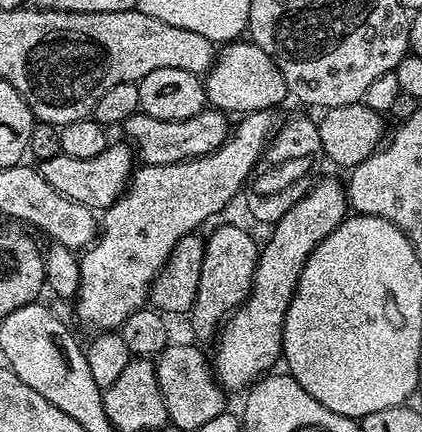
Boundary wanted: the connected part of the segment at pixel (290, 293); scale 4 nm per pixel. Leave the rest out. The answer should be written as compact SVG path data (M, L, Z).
M317 179L307 194L271 229L272 237L263 241L256 258L252 292L243 304L224 321L218 332L214 371L221 388L229 393L252 387L281 359L284 351L286 310L294 298L298 278L314 249L349 215L348 194L343 183Z

